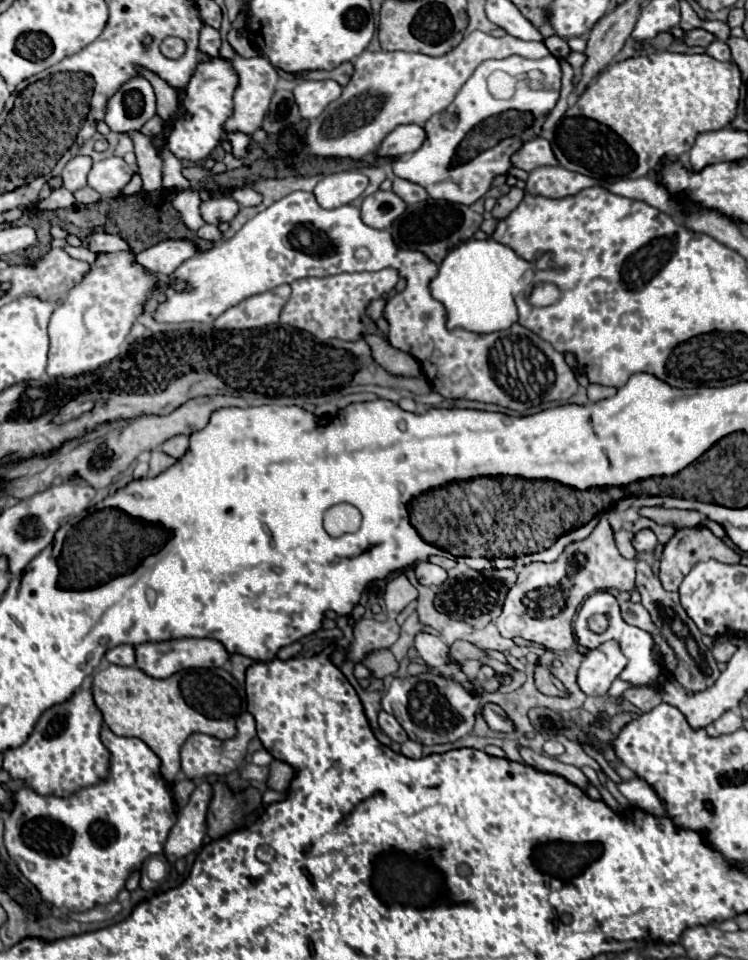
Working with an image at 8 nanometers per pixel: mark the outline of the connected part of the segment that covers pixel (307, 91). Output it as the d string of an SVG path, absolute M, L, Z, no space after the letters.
M300 81L294 87L294 99L300 111L302 119L316 119L326 107L328 103L332 103L334 99L340 97L342 87L336 81Z

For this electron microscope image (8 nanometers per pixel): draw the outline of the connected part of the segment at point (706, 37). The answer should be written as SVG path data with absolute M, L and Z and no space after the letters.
M692 29L686 33L686 37L682 39L686 45L702 45L702 47L708 47L712 41L716 41L716 35L708 33L706 29Z

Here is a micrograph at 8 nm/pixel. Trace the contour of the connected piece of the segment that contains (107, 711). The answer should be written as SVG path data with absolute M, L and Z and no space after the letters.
M110 665L94 675L92 693L96 705L104 713L106 725L122 737L138 737L142 739L160 759L160 775L166 781L174 781L180 773L180 747L192 733L208 733L218 739L234 737L236 733L236 719L244 707L244 693L240 683L226 669L186 669L178 671L168 679L154 679L146 677L138 667L120 667Z

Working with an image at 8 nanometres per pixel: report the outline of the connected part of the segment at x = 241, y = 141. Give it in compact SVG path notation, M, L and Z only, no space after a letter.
M238 133L238 137L228 137L232 141L232 151L236 157L244 157L248 153L248 145L250 145L250 137L242 137L242 133Z

